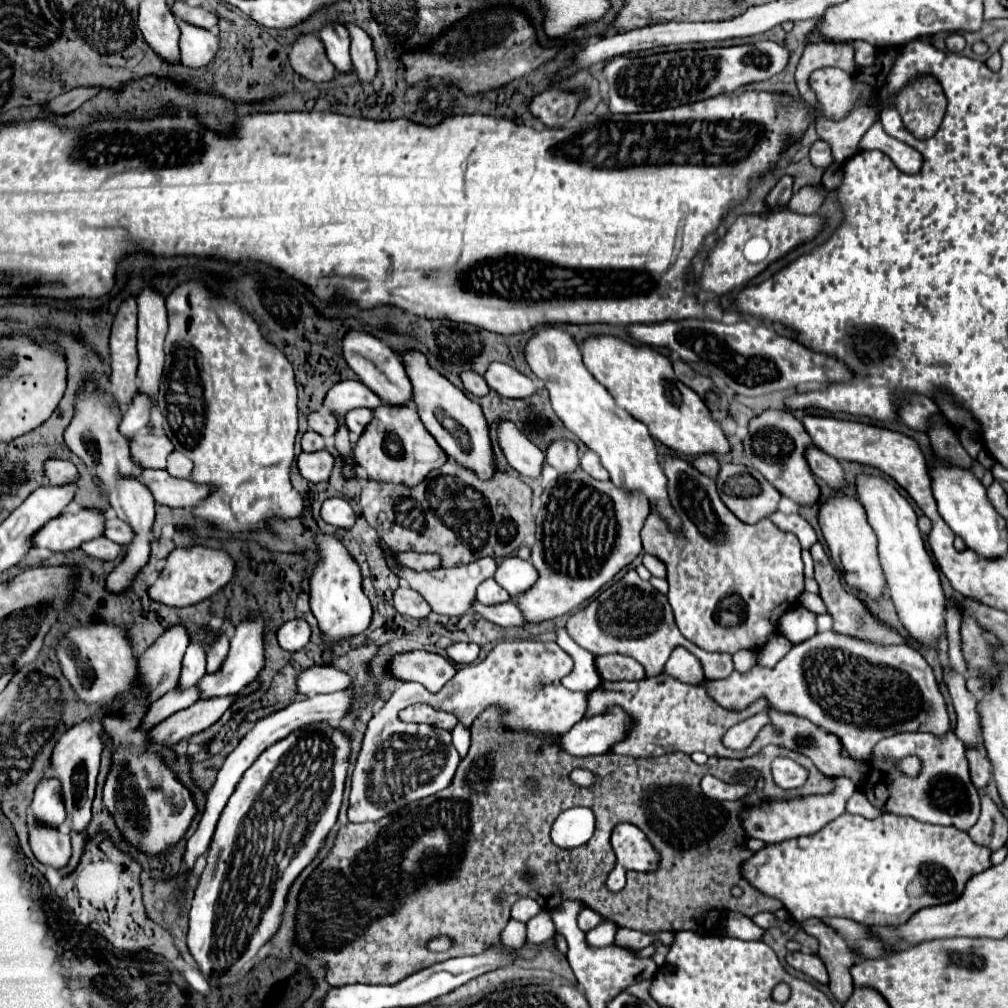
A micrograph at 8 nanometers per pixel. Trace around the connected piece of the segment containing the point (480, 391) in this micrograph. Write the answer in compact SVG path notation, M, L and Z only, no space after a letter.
M464 372L464 374L460 374L460 378L462 378L462 382L464 382L464 388L466 388L472 396L476 396L476 398L482 398L482 396L486 396L486 394L490 392L490 388L488 388L488 384L484 382L484 378L482 378L480 374L476 374L476 372Z

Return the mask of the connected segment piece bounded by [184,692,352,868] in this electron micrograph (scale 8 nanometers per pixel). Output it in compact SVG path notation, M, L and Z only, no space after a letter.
M350 692L320 694L320 696L306 698L306 700L302 700L302 702L292 702L288 708L284 708L284 710L280 710L280 712L276 712L276 714L272 714L272 716L260 720L260 722L256 722L256 726L240 740L240 744L234 748L234 752L226 758L224 766L222 766L220 772L218 772L218 778L216 778L212 790L208 792L208 798L206 798L206 806L204 806L204 814L202 814L202 818L200 818L200 824L198 824L196 832L190 836L188 846L186 846L186 854L184 854L186 866L192 868L194 862L200 858L200 854L206 852L206 848L208 848L208 844L210 844L210 840L212 840L212 834L214 834L214 830L216 830L218 818L220 818L220 814L222 814L222 810L224 810L228 798L232 796L234 788L236 788L238 782L242 780L244 772L256 762L256 758L258 758L266 748L270 748L272 744L280 742L280 738L292 734L296 728L304 728L304 726L314 724L314 722L340 720L340 718L348 712L350 704L352 704L352 694L350 694Z

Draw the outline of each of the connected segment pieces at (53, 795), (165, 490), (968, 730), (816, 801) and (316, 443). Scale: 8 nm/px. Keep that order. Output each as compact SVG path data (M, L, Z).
M42 778L34 790L32 816L48 826L64 824L64 800L60 798L60 784L56 778Z
M142 470L138 482L148 486L154 500L170 508L192 508L210 490L208 486L196 486L182 478L172 478L166 470Z
M946 674L944 682L950 690L958 722L956 722L956 736L964 742L966 750L982 750L980 740L980 710L978 710L978 698L966 690L964 676L962 674Z
M847 777L834 778L834 782L834 791L826 795L809 795L783 801L770 800L760 802L760 806L752 806L752 810L744 810L744 814L740 814L740 820L744 822L744 834L748 834L748 838L758 838L770 844L818 832L822 826L845 812L846 802L856 790L856 785Z
M308 430L302 436L302 450L304 452L316 452L320 448L324 448L324 438L320 434L316 434L314 430Z

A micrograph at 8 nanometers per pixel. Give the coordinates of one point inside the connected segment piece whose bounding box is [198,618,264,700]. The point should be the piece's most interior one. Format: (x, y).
(245, 659)

